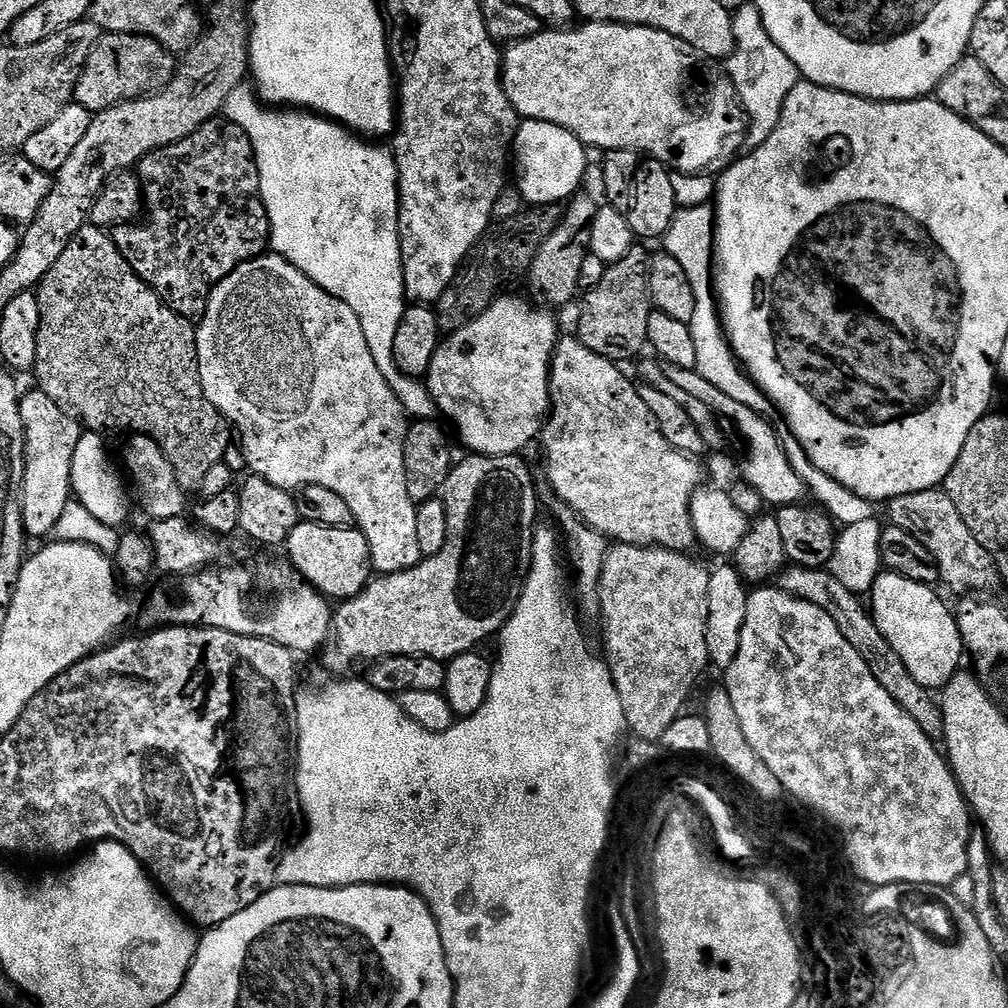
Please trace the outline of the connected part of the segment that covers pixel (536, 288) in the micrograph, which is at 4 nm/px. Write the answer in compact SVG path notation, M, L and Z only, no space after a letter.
M577 194L567 201L560 225L552 231L550 238L546 238L546 242L542 242L532 267L526 273L526 281L537 296L535 299L545 305L568 304L575 298L576 292L578 296L581 291L578 273L582 271L582 261L590 254L591 226L598 209L598 201L584 195Z

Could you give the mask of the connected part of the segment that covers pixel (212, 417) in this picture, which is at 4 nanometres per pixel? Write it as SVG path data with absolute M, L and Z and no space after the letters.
M91 222L85 224L82 230L78 230L78 234L74 234L74 238L66 246L66 250L62 250L62 258L58 258L58 262L54 262L54 266L50 266L50 270L41 278L35 293L39 304L39 328L38 349L32 374L33 377L36 376L37 389L46 394L61 412L74 418L87 431L102 434L107 432L106 430L126 430L127 433L150 437L151 440L158 442L159 448L163 450L166 458L174 467L175 476L185 493L197 493L210 468L223 459L223 452L233 443L234 432L229 421L206 398L205 391L202 390L201 371L198 370L195 323L178 315L148 283L138 278L130 266L130 262L126 262L126 258L122 258L111 235Z

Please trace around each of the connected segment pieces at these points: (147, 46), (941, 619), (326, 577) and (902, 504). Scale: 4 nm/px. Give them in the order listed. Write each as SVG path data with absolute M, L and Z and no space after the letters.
M118 32L101 35L86 58L84 69L74 89L75 103L93 114L105 112L123 100L137 100L139 96L159 90L169 84L176 74L177 57L149 36L125 36Z
M884 570L870 591L870 611L878 630L882 630L886 642L890 642L898 658L902 658L914 682L929 690L943 689L961 667L960 659L966 656L953 609L940 601L936 590Z
M302 522L294 526L286 551L292 567L332 602L353 600L374 576L370 546L363 532L355 526L335 528Z
M940 488L922 490L914 494L902 494L898 498L887 501L888 516L895 527L906 530L934 554L938 562L940 580L948 588L959 594L984 594L987 588L1001 583L1000 571L997 570L991 554L970 534L970 526L962 522L962 514L958 514L958 506L950 502L950 498Z

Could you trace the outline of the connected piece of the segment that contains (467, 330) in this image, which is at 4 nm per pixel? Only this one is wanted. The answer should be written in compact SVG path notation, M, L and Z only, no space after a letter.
M501 295L495 302L490 305L484 313L478 318L474 318L474 322L470 322L470 326L466 326L462 330L451 333L447 338L441 339L440 346L437 348L432 365L426 377L426 383L430 394L434 398L439 415L445 416L450 423L456 427L456 432L460 435L462 443L468 447L469 453L478 456L515 456L523 453L524 447L531 442L532 439L539 437L542 432L542 425L545 423L546 417L550 412L550 386L548 385L548 375L552 369L552 355L556 349L557 340L561 339L562 332L556 329L556 320L551 316L549 309L544 306L537 306L535 303L527 304L524 300L519 300L516 296Z

